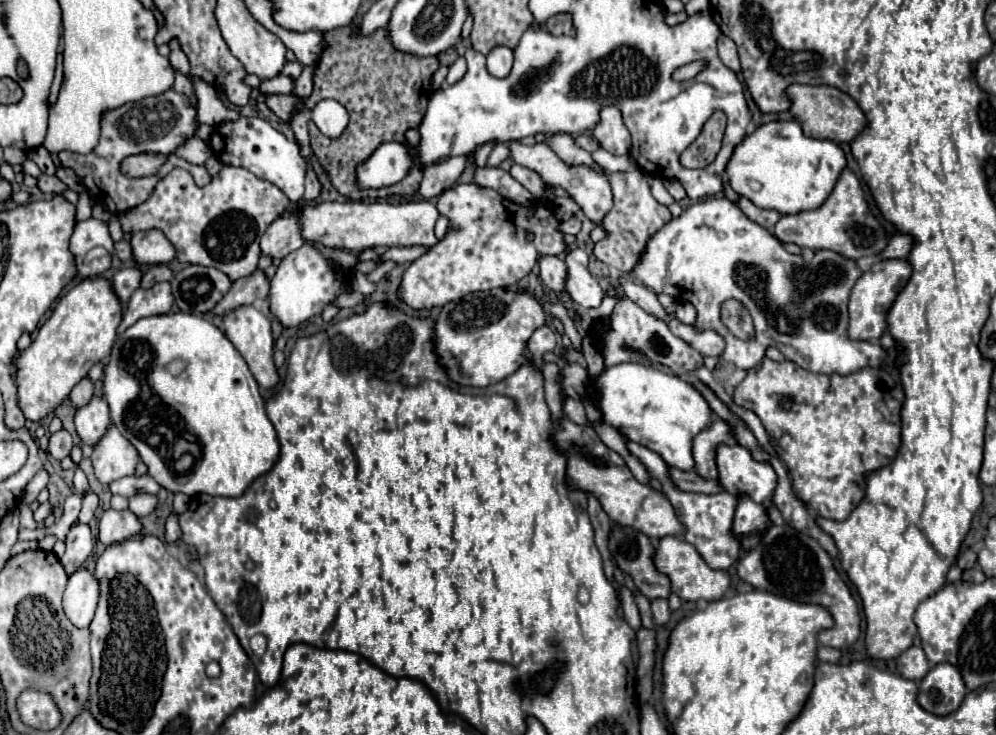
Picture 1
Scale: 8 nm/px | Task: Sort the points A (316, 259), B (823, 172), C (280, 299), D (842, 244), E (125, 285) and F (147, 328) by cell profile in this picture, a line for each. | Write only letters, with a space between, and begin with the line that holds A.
A C
B
D
E
F

